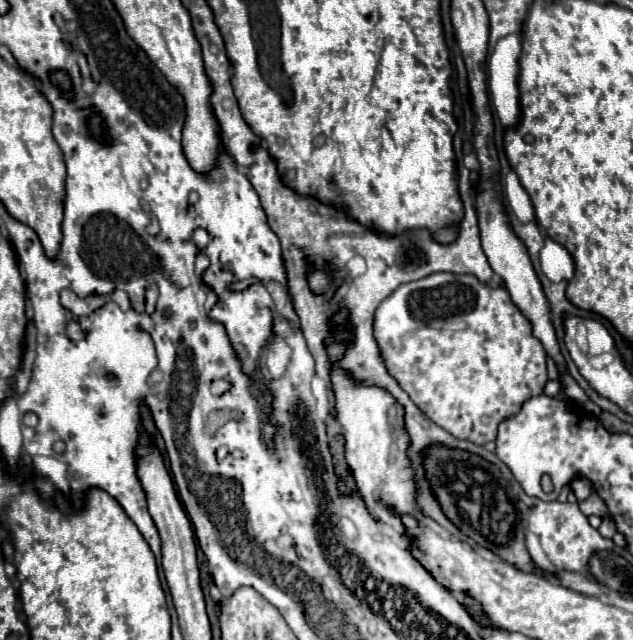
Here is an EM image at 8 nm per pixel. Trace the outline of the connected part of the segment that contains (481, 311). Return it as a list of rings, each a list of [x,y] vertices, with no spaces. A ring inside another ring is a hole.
[[[435,272],[421,280],[401,284],[379,304],[373,336],[387,372],[409,394],[415,406],[455,438],[479,446],[495,440],[499,422],[519,412],[523,400],[541,394],[547,382],[547,354],[533,336],[529,320],[513,304],[505,288],[491,288],[471,274]]]

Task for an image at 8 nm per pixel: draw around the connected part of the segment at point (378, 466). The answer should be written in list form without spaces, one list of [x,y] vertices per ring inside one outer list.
[[[335,370],[331,380],[337,400],[337,420],[345,434],[345,458],[357,488],[367,506],[373,508],[383,522],[403,534],[399,516],[411,514],[413,508],[417,508],[411,470],[405,456],[409,436],[403,428],[403,408],[381,388],[357,386],[343,370]]]

